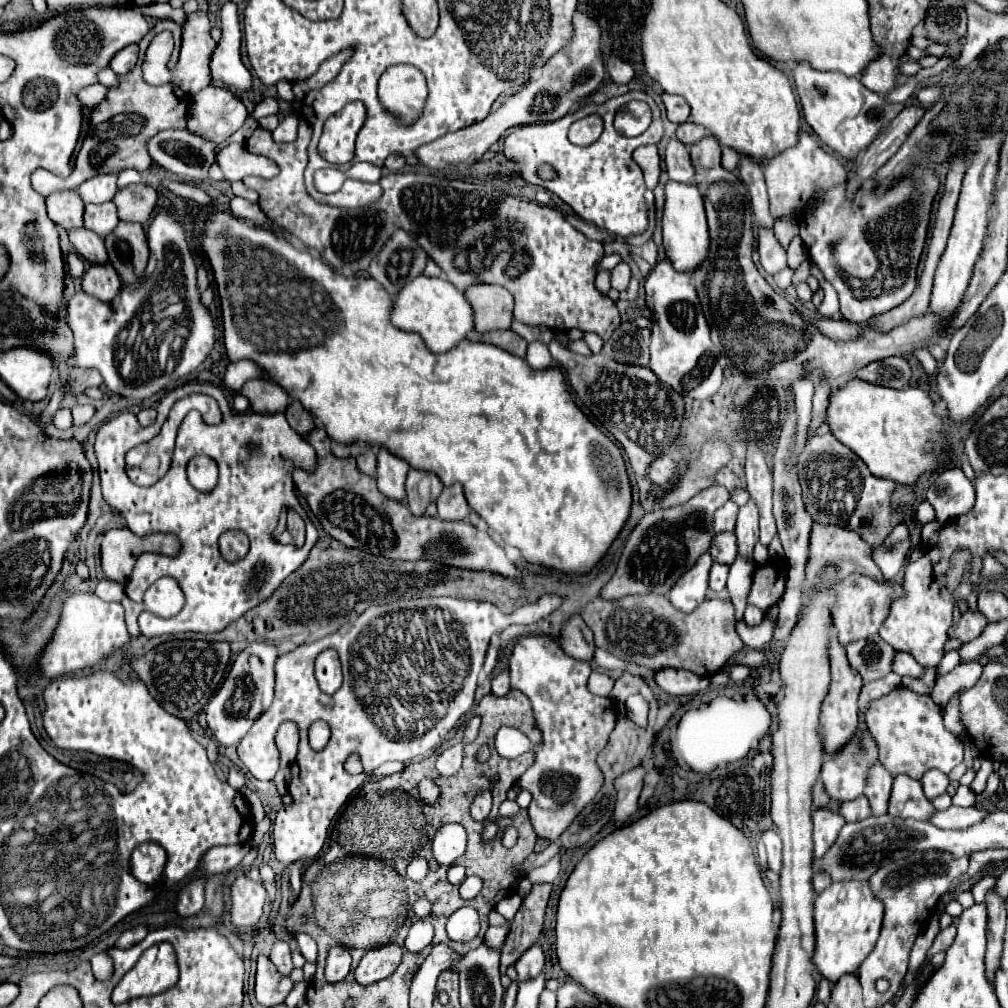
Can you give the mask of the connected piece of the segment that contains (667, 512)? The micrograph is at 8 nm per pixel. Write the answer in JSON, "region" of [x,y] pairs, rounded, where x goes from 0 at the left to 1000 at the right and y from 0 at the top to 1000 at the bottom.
{"region":[[[707,480],[680,500],[640,510],[616,548],[610,571],[594,591],[600,595],[614,595],[626,589],[664,589],[668,579],[684,565],[684,562],[688,562],[693,552],[703,546],[709,534],[707,510],[721,498],[721,494],[723,488],[717,482]]]}

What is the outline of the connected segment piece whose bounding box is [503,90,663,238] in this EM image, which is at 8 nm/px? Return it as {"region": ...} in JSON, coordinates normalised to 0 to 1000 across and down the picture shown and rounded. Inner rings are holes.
{"region":[[[624,89],[622,93],[606,97],[596,105],[582,105],[568,113],[563,113],[559,115],[557,121],[506,127],[499,149],[503,157],[507,155],[507,159],[511,159],[517,165],[517,173],[525,183],[533,183],[551,190],[580,220],[586,220],[592,226],[598,226],[598,228],[604,228],[606,232],[622,236],[626,232],[636,232],[642,226],[642,204],[638,196],[640,181],[638,181],[636,167],[630,163],[630,159],[626,159],[626,153],[632,145],[652,143],[656,135],[658,135],[658,123],[656,123],[656,113],[650,99],[638,89]],[[624,99],[640,99],[648,109],[646,125],[642,127],[642,131],[638,131],[632,137],[616,137],[608,127],[608,117],[610,117],[612,107]],[[584,113],[594,113],[598,117],[600,127],[598,127],[596,137],[590,143],[580,145],[580,147],[566,143],[563,139],[563,129],[566,121],[570,121],[570,117],[580,117]],[[537,163],[545,163],[553,175],[549,179],[535,177],[533,169]]]}

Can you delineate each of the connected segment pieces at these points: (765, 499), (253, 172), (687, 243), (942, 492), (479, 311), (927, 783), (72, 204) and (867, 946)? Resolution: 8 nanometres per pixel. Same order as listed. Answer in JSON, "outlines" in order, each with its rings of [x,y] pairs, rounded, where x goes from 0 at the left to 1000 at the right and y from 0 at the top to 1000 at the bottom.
{"outlines":[[[[749,440],[741,442],[741,488],[745,490],[745,496],[751,500],[755,510],[755,534],[753,538],[761,542],[765,534],[771,530],[771,520],[767,512],[767,478],[765,478],[765,466],[755,450],[755,446]]],[[[225,143],[219,147],[215,153],[215,163],[227,181],[241,179],[245,175],[259,175],[267,179],[277,173],[277,165],[273,161],[245,151],[241,143]]],[[[662,179],[656,226],[658,226],[658,246],[660,246],[662,256],[666,256],[668,264],[676,270],[689,268],[689,264],[693,264],[697,254],[701,254],[701,240],[703,240],[697,196],[689,183]]],[[[941,464],[930,470],[918,492],[928,504],[928,512],[934,520],[959,510],[967,500],[965,478],[955,470],[953,464]]],[[[469,282],[459,292],[469,306],[471,327],[483,329],[491,325],[505,325],[509,317],[509,296],[499,284]]],[[[922,764],[916,772],[914,772],[914,778],[916,778],[916,784],[918,784],[918,790],[922,794],[928,794],[930,790],[938,788],[939,782],[941,782],[941,772],[934,766],[934,764]]],[[[63,188],[47,194],[49,216],[63,226],[82,224],[82,200],[76,188]]],[[[832,873],[832,875],[826,875],[822,881],[818,881],[814,887],[811,887],[811,891],[809,891],[811,940],[809,940],[807,954],[809,954],[811,962],[814,964],[814,968],[818,968],[826,976],[838,966],[848,966],[848,962],[852,960],[852,954],[856,954],[856,950],[866,942],[866,938],[870,935],[872,921],[874,921],[874,915],[876,915],[876,905],[878,905],[878,899],[866,887],[860,873],[856,873],[856,875],[852,875],[852,873]]]]}

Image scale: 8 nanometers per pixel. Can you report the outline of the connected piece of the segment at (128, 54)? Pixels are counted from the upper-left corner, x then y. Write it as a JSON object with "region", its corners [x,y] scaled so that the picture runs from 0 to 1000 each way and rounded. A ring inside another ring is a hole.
{"region":[[[130,44],[130,46],[118,50],[118,52],[110,58],[108,67],[110,67],[114,73],[124,73],[126,69],[130,69],[130,67],[134,65],[134,62],[136,62],[136,52],[138,52],[136,44]]]}

